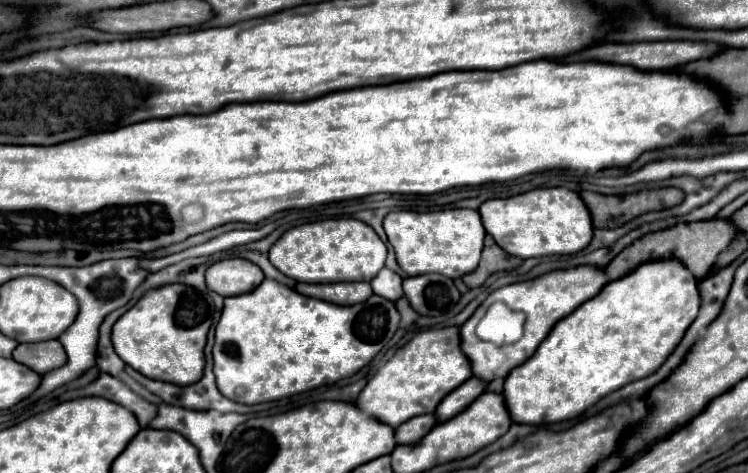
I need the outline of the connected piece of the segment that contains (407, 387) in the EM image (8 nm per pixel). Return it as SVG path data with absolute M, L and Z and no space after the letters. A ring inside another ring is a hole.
M458 327L428 329L414 335L404 347L400 347L392 359L374 373L354 403L372 419L396 429L412 417L434 413L438 403L470 379L470 375L470 363L460 351Z

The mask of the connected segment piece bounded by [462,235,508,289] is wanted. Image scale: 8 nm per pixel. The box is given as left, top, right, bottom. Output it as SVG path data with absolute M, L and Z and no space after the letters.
M488 235L486 237L486 243L484 243L484 251L482 251L482 259L480 259L480 265L476 271L472 271L470 275L464 275L462 281L474 289L474 287L480 287L484 285L484 281L496 273L496 271L504 271L504 263L506 263L508 255L492 241L492 237Z

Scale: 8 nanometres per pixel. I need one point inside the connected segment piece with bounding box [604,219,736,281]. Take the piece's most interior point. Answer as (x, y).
(697, 245)

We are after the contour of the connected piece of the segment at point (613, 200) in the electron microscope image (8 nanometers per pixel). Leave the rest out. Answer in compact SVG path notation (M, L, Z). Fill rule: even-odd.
M676 187L668 189L644 189L640 193L624 195L624 197L608 197L592 191L582 191L580 193L582 201L592 213L594 227L598 229L610 229L610 227L620 227L638 215L650 213L650 211L662 211L676 207L684 201L684 193Z

